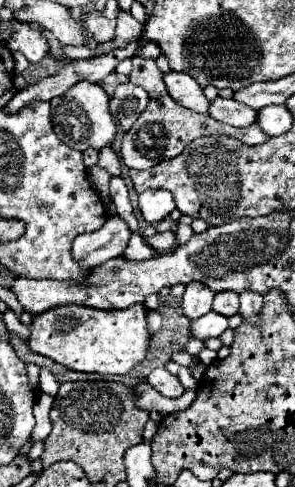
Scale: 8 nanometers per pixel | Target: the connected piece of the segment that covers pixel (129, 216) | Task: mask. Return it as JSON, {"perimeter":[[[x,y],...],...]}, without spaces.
{"perimeter":[[[111,176],[109,182],[110,197],[117,214],[129,224],[130,230],[139,230],[139,222],[133,214],[133,208],[129,200],[129,189],[121,176]]]}

